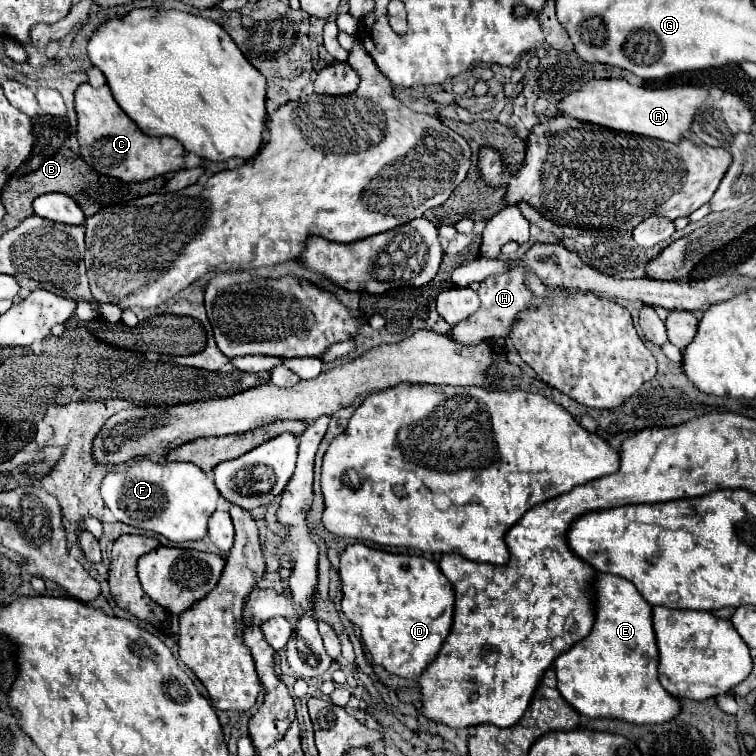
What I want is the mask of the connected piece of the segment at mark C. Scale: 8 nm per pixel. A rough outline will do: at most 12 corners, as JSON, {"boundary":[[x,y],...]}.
{"boundary":[[107,86],[75,92],[77,142],[97,172],[141,182],[183,168]]}

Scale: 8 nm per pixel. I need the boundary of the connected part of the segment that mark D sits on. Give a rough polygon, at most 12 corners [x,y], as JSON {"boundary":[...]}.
{"boundary":[[351,544],[341,608],[373,662],[417,682],[455,590],[421,556]]}

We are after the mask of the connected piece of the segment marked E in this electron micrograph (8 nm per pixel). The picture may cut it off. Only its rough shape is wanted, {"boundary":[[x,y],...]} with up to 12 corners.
{"boundary":[[597,574],[587,638],[555,662],[583,716],[663,724],[649,602]]}

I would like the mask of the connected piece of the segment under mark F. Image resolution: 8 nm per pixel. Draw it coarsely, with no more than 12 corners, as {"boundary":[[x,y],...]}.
{"boundary":[[139,458],[101,480],[129,526],[175,544],[207,534],[219,494],[189,462]]}

